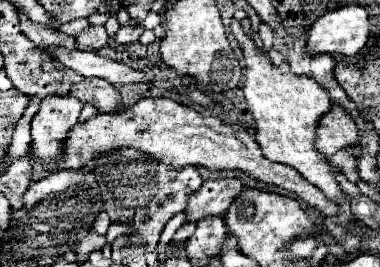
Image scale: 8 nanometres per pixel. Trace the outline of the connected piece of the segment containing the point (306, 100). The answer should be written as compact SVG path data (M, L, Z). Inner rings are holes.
M233 24L233 34L243 50L245 56L245 100L247 108L253 114L255 120L255 140L261 146L263 154L273 160L287 164L295 168L307 182L317 186L329 200L339 204L339 214L325 218L325 228L329 234L343 244L347 250L353 250L359 246L361 238L347 228L353 224L351 222L351 210L347 204L347 196L343 196L335 174L339 172L335 166L325 162L325 156L319 154L313 144L315 144L315 130L319 118L331 110L331 98L315 80L309 80L307 76L294 74L290 70L289 64L277 50L259 50L253 40L241 30L239 24Z

